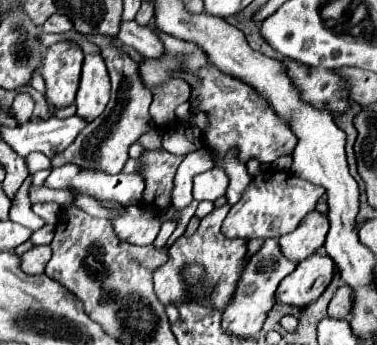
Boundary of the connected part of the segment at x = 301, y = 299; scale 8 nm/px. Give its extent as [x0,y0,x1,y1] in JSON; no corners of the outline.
[277,254,335,308]

